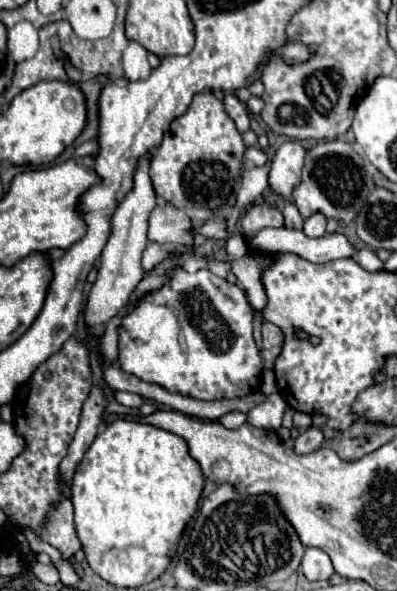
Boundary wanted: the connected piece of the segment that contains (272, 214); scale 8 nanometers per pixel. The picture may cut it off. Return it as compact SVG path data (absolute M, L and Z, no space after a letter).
M251 206L243 220L241 220L241 230L245 236L255 234L257 230L261 230L263 226L283 226L283 214L277 208L269 208L269 206Z

